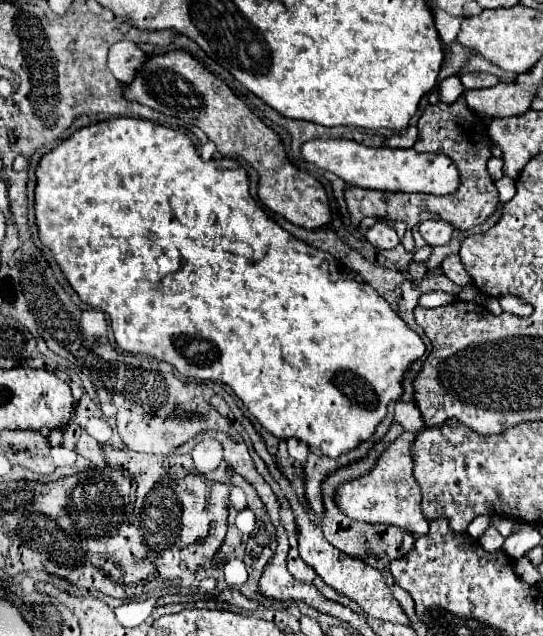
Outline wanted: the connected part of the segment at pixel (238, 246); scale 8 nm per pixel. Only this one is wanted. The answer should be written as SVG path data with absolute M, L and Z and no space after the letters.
M118 117L90 127L82 127L66 141L62 141L52 153L44 155L36 169L36 219L42 243L52 251L62 273L76 289L78 297L104 311L110 317L114 339L120 349L128 353L142 353L154 359L168 361L178 369L182 377L196 381L222 381L234 389L234 393L244 401L248 411L268 429L274 437L286 441L290 437L304 441L308 447L318 449L326 457L340 457L356 449L362 441L370 439L386 417L388 403L400 399L404 393L402 381L410 365L420 359L426 351L422 337L412 331L398 313L392 311L388 301L376 293L358 273L344 267L330 253L314 249L304 241L292 237L274 219L270 219L258 201L250 195L250 177L236 159L210 159L202 161L196 153L192 141L164 125Z

